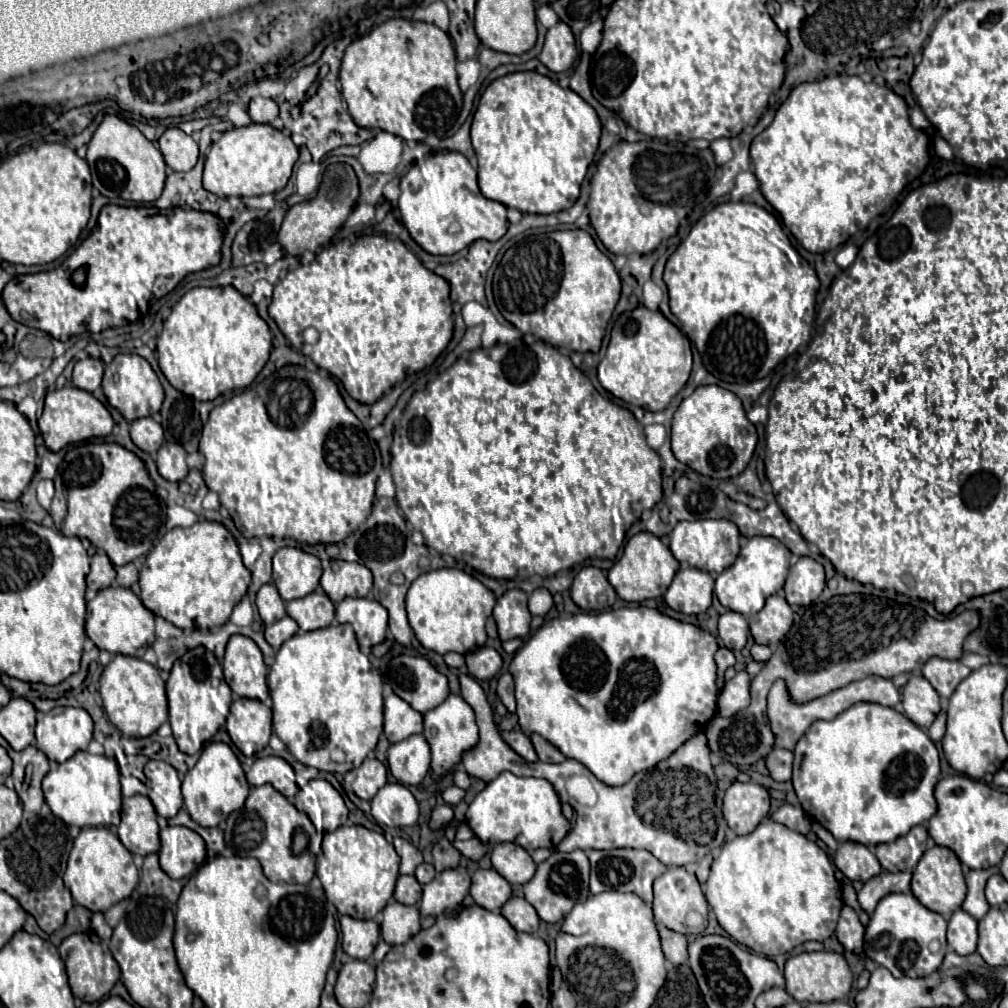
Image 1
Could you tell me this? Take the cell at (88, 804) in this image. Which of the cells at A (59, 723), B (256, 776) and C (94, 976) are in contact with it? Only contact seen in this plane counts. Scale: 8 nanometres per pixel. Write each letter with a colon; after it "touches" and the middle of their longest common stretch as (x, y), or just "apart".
A: touches (73, 755)
B: apart
C: apart

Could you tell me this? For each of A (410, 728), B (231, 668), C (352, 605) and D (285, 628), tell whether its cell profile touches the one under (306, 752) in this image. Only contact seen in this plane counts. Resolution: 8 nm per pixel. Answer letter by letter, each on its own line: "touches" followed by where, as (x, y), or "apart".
A: touches (382, 713)
B: touches (267, 682)
C: touches (355, 636)
D: touches (287, 640)

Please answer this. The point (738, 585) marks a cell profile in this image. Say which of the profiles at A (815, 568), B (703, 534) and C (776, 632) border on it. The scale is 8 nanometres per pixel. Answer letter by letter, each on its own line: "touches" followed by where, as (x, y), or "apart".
A: touches (786, 576)
B: touches (734, 561)
C: touches (764, 603)

